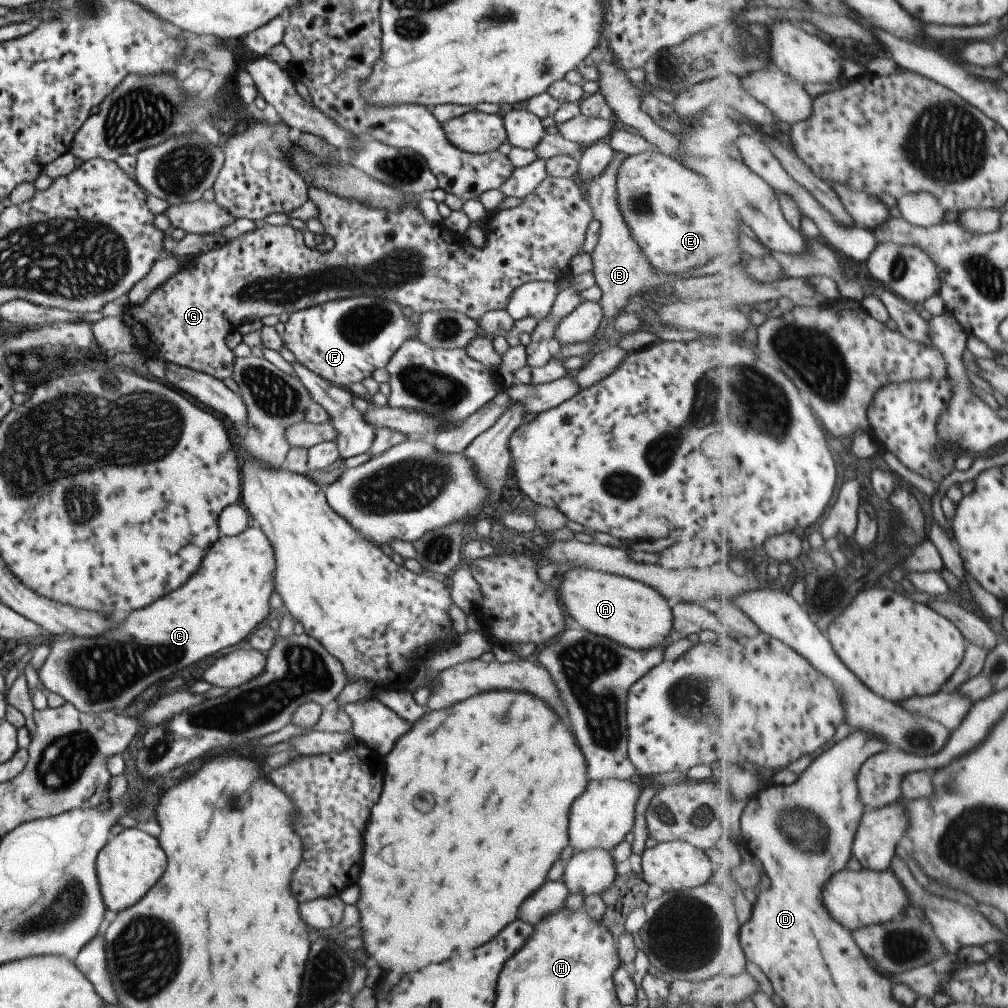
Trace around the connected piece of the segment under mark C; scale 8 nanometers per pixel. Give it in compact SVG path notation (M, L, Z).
M248 526L236 536L220 536L207 550L199 570L183 586L155 600L151 606L131 612L127 620L111 632L97 638L65 636L65 640L49 644L49 654L37 673L38 682L48 693L63 698L79 713L102 714L103 710L121 710L149 684L243 640L269 613L269 594L273 592L271 570L271 544L258 527Z

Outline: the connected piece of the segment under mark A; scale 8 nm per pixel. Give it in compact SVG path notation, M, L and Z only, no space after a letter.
M570 567L561 574L557 597L581 629L625 646L627 650L651 650L671 634L673 616L666 599L651 586L625 576Z

